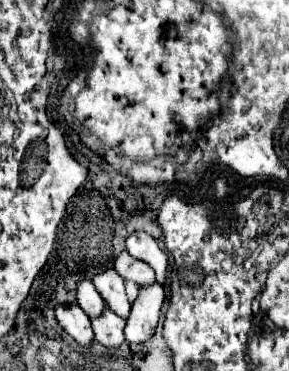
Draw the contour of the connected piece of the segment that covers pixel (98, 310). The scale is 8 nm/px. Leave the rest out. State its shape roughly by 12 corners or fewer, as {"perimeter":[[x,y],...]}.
{"perimeter":[[92,280],[78,282],[78,306],[96,318],[104,300]]}

